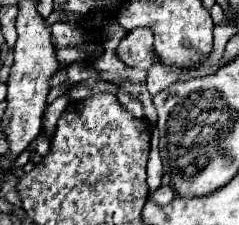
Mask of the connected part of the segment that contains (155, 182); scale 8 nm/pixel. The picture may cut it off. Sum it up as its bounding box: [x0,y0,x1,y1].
[146,128,164,191]

